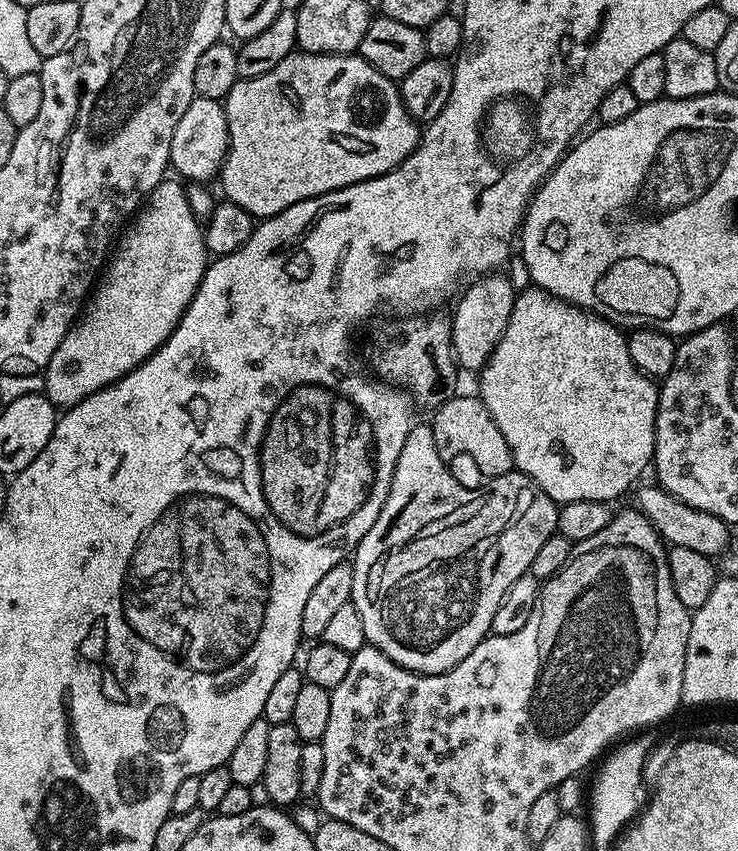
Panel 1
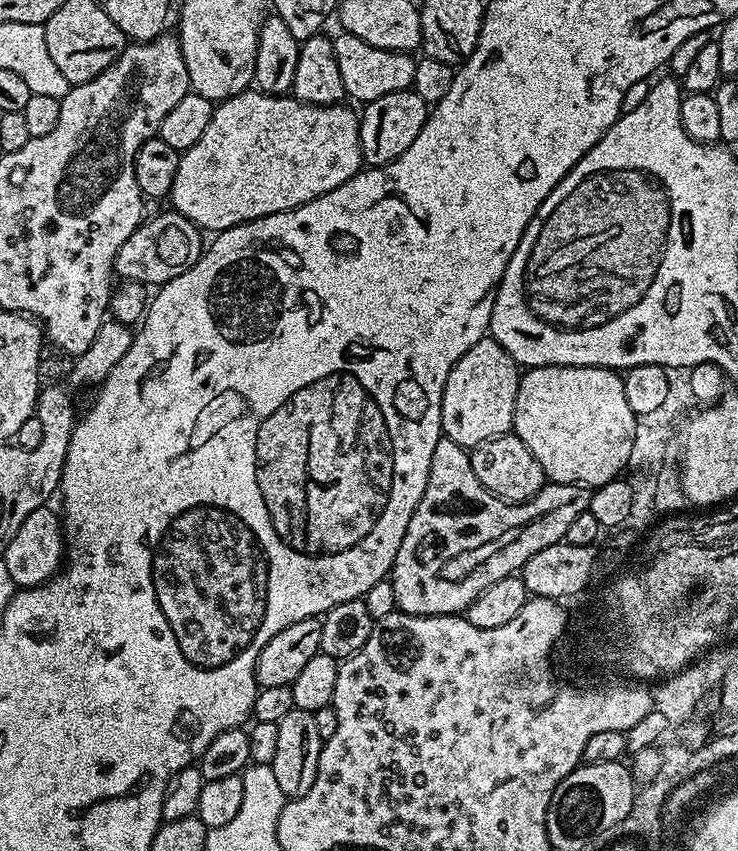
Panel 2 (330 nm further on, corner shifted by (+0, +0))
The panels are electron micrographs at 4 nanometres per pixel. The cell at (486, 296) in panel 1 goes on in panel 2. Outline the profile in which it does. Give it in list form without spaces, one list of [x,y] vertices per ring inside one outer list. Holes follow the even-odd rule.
[[[485,334],[481,340],[474,342],[474,346],[458,358],[446,378],[440,411],[443,435],[469,450],[482,442],[490,442],[490,438],[509,435],[513,431],[514,402],[521,375],[514,358],[510,358],[510,354],[506,354],[491,335]]]

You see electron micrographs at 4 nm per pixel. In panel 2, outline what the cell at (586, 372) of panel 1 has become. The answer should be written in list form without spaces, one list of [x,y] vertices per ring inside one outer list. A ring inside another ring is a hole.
[[[542,366],[527,369],[520,377],[512,427],[514,435],[538,458],[551,483],[581,484],[595,490],[627,469],[636,417],[626,403],[624,378],[619,371],[594,366]]]

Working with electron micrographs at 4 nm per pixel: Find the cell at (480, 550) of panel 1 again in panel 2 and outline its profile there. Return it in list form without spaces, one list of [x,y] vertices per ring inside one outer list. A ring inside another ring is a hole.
[[[441,438],[438,446],[434,446],[434,458],[430,458],[430,474],[426,482],[426,490],[410,518],[410,526],[406,526],[406,538],[402,538],[402,546],[398,546],[398,554],[392,563],[390,579],[394,586],[397,609],[411,616],[454,616],[467,613],[468,607],[474,602],[474,598],[478,598],[478,594],[482,594],[482,590],[486,590],[486,586],[494,586],[494,582],[523,569],[525,562],[534,554],[538,554],[538,550],[546,550],[546,546],[561,543],[566,534],[566,529],[574,522],[574,518],[578,518],[578,514],[588,510],[592,493],[593,489],[584,488],[581,484],[553,484],[548,482],[545,483],[542,490],[538,490],[538,494],[534,494],[534,498],[530,498],[521,504],[510,504],[508,501],[500,500],[494,494],[487,492],[482,486],[482,482],[478,482],[478,478],[474,478],[474,466],[469,449],[458,446],[458,442],[453,440]]]

